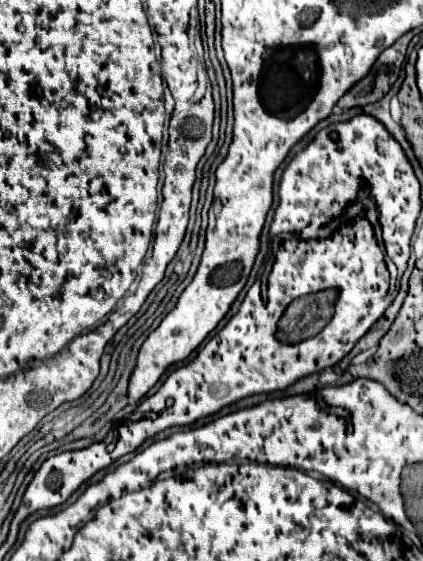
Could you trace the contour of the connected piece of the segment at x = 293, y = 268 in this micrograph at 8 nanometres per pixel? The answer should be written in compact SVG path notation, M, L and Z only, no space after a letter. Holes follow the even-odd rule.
M363 214L337 228L329 238L287 238L279 246L277 260L267 280L267 300L261 294L261 282L257 279L225 328L219 330L191 362L171 372L161 388L153 396L145 398L135 412L119 424L119 428L111 428L101 442L83 450L71 450L47 458L27 486L21 508L31 514L59 506L95 472L111 466L117 458L135 452L145 438L153 438L157 432L171 426L187 426L245 396L283 390L297 378L331 368L351 352L357 340L383 316L395 296L397 288L389 282L389 270L375 240L373 226ZM327 288L337 288L341 292L335 304L335 314L325 330L297 344L277 340L277 325L285 308L303 294Z

